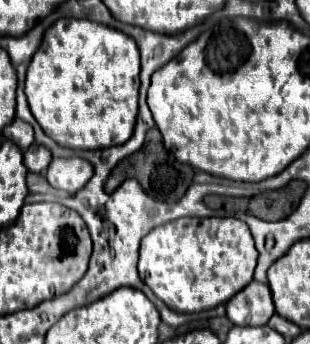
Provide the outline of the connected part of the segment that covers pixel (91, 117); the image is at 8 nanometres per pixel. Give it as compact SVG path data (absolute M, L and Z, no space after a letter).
M59 19L45 31L43 43L39 43L39 51L35 51L27 67L27 103L43 131L63 147L105 149L113 145L123 145L135 129L139 69L139 49L129 35L107 25L93 23L89 19Z

